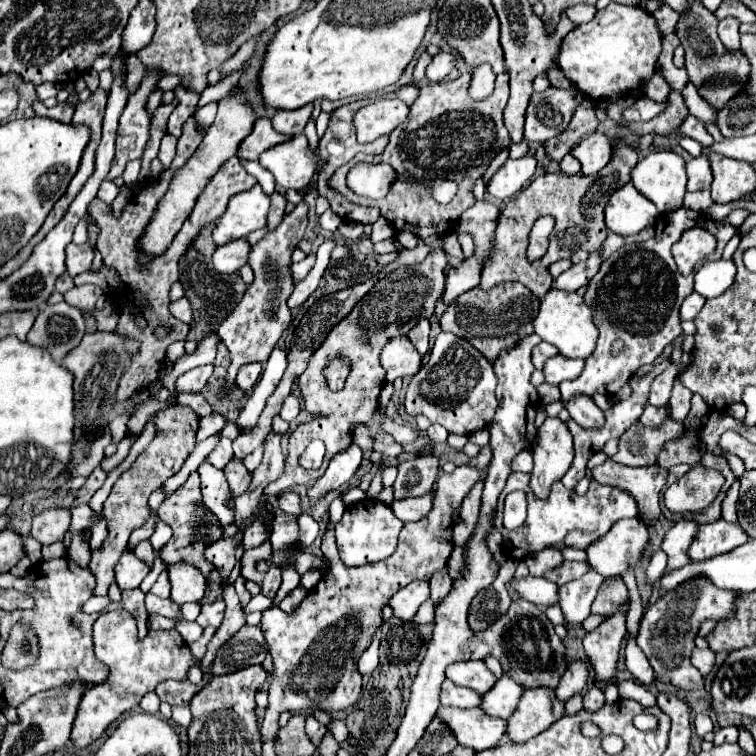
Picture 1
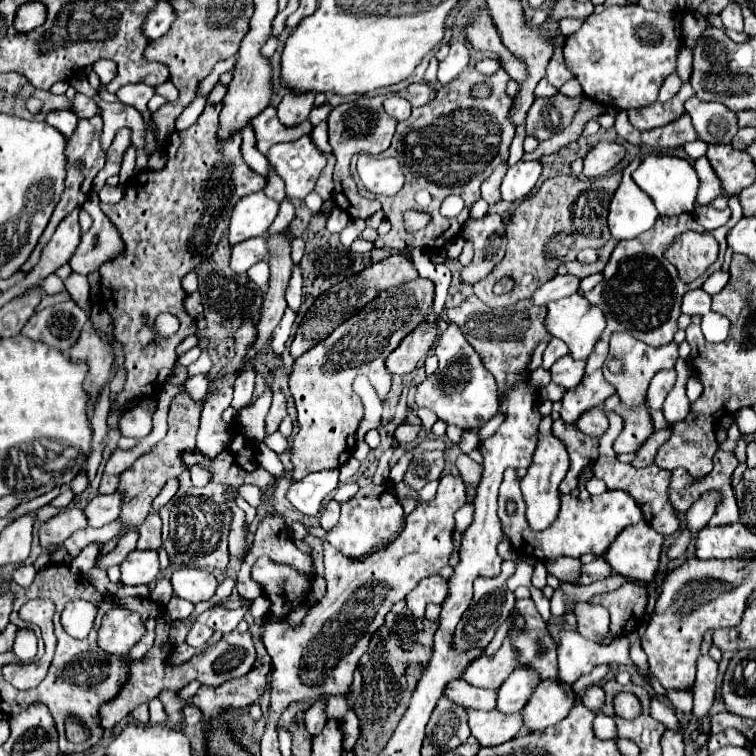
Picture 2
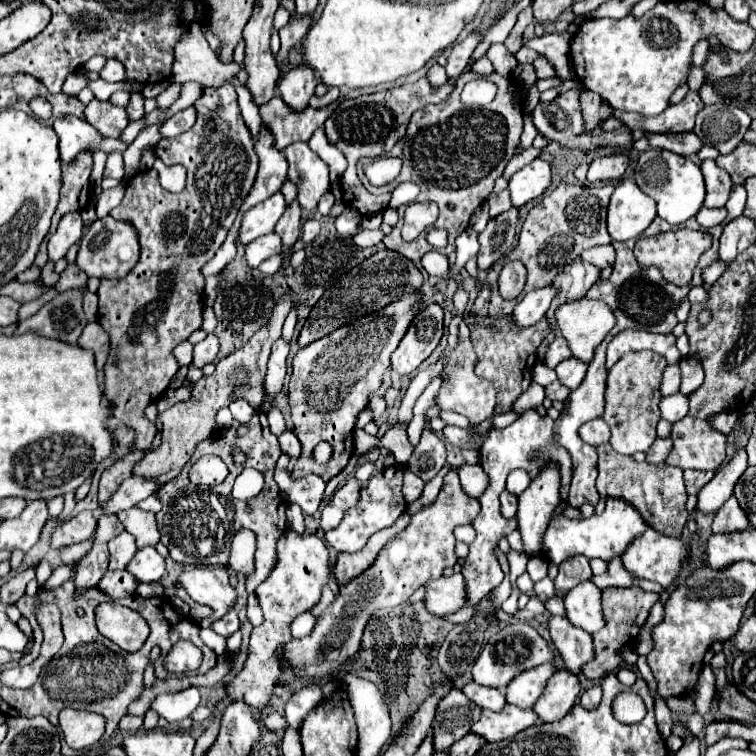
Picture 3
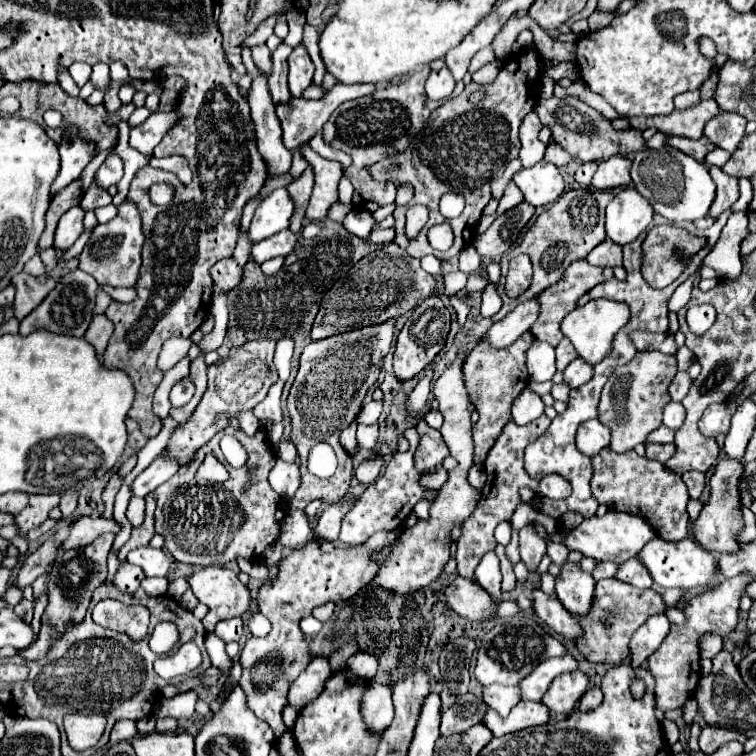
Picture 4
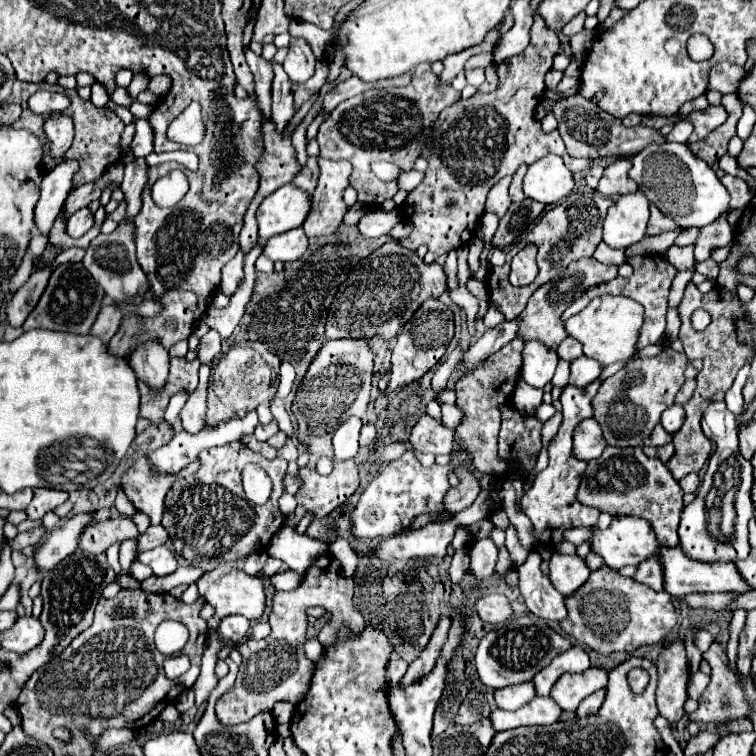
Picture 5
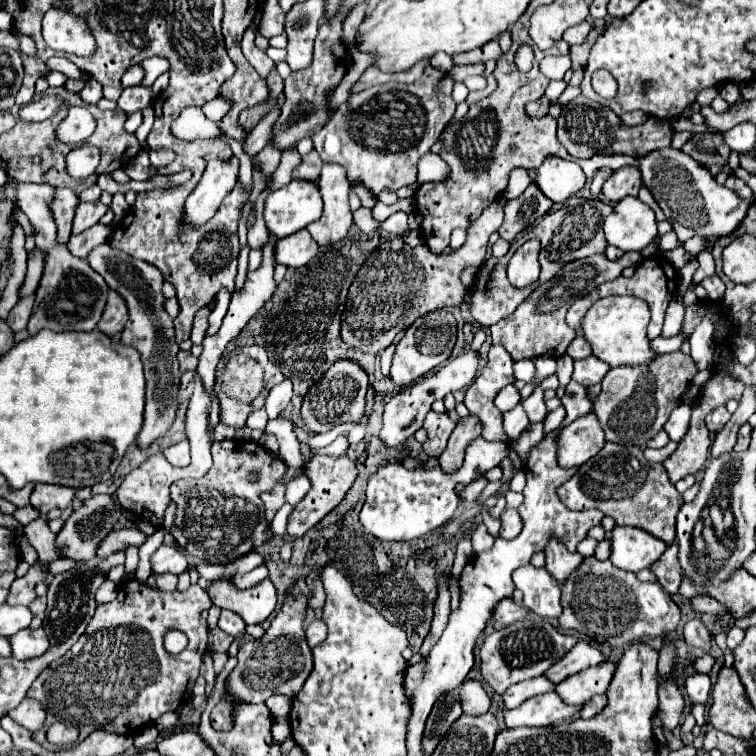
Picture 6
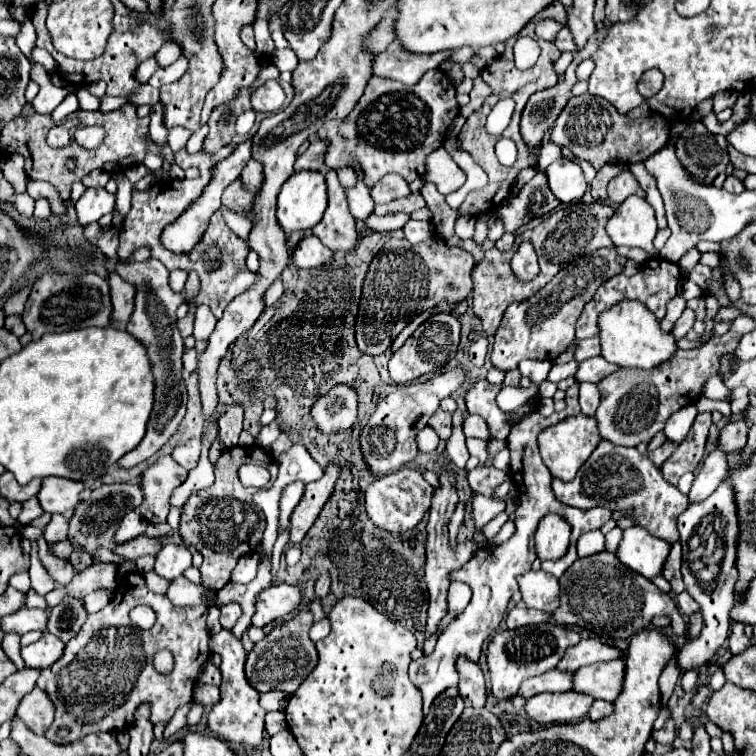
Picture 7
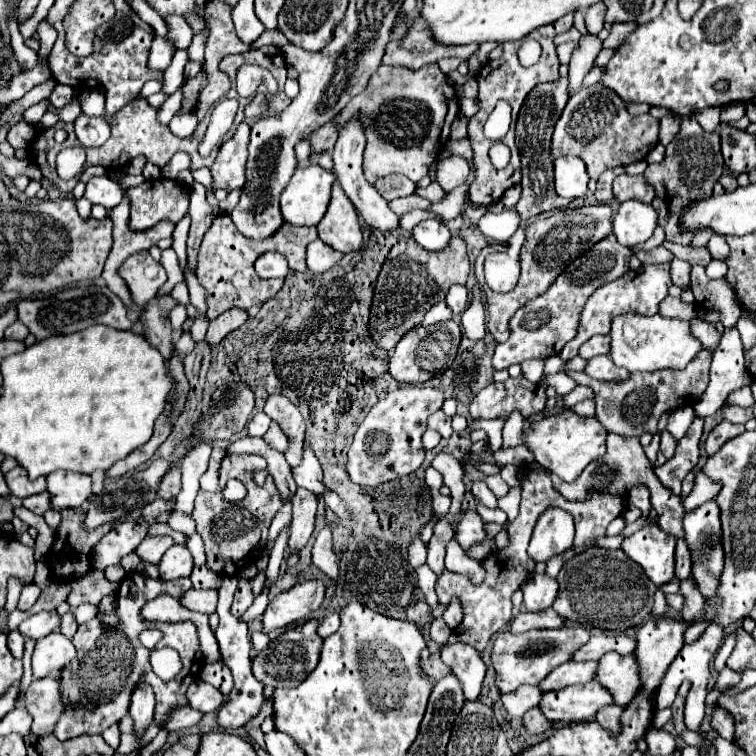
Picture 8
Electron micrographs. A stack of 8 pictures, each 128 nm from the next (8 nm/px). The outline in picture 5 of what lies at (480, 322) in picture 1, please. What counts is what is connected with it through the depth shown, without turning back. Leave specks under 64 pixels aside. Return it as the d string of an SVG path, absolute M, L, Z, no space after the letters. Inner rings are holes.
M522 338L512 340L500 352L496 352L488 360L484 360L484 364L462 374L454 384L456 406L464 412L464 420L454 432L454 436L456 436L454 450L466 448L472 454L474 468L484 474L490 474L490 476L504 476L508 472L508 464L498 458L498 448L496 448L498 430L500 430L500 404L510 402L516 382L520 378L522 348L524 348Z

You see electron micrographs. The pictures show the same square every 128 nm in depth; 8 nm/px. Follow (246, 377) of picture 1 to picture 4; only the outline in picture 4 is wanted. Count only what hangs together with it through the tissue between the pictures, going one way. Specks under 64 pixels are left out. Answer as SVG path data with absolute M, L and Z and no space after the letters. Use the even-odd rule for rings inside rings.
M248 410L248 412L238 412L236 418L238 418L238 422L240 422L240 430L244 430L248 436L254 436L256 430L260 428L260 422L258 422L258 418L252 414L252 410Z

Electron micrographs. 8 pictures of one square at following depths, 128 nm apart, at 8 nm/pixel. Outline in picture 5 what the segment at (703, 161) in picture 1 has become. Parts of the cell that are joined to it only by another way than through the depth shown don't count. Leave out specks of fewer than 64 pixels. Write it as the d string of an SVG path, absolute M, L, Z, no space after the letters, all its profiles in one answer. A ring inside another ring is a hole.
M722 176L720 182L726 186L728 194L730 194L730 204L732 208L738 208L738 210L744 210L748 206L748 202L752 200L752 194L748 192L748 184L742 180L742 178L736 178L736 176ZM720 216L720 220L714 220L712 224L704 226L700 230L700 236L696 240L696 248L694 248L694 258L696 265L710 258L712 250L722 248L722 246L730 246L734 240L734 230L728 226L726 218ZM695 268L688 271L677 272L670 288L668 308L678 307L683 298L685 288L692 280L694 272Z

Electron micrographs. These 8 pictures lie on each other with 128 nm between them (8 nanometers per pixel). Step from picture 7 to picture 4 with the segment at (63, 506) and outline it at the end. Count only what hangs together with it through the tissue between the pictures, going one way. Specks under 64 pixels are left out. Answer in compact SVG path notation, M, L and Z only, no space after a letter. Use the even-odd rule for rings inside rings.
M46 494L46 496L30 496L28 506L14 516L14 524L18 526L18 534L26 536L30 530L38 528L46 518L48 512L60 502L58 494Z

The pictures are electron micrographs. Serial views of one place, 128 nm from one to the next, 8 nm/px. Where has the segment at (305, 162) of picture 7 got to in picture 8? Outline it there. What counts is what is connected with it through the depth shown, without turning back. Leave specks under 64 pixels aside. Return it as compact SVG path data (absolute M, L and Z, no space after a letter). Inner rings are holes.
M332 122L320 126L316 132L312 132L312 136L308 138L310 140L310 146L312 146L312 152L314 154L320 154L320 152L332 152L334 144L336 144L336 126Z

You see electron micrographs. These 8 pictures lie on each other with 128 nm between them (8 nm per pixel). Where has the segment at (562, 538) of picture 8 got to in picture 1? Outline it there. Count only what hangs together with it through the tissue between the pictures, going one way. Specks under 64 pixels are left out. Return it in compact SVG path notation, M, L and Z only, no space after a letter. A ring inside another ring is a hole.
M630 598L618 611L612 614L596 630L588 632L584 638L584 652L594 670L596 682L610 682L616 676L616 662L622 638L626 636L626 614L630 607Z

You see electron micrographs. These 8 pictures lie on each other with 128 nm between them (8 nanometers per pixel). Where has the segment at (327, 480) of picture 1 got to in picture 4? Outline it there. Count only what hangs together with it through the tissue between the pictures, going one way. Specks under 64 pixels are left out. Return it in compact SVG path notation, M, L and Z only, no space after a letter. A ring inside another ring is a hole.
M288 510L282 522L282 532L280 532L280 544L286 548L302 548L314 538L314 532L308 524L308 516L304 510Z

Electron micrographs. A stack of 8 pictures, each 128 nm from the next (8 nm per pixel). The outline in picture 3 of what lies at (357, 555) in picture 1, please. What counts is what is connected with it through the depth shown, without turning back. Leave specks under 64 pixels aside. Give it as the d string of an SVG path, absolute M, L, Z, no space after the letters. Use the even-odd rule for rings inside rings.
M390 466L378 474L374 474L362 488L360 488L360 498L354 508L350 508L342 522L328 530L324 534L324 540L336 550L336 552L358 552L366 546L368 538L386 526L392 526L398 516L406 510L406 500L402 496L402 476L404 476L404 466ZM289 504L286 509L287 527L296 531L298 534L303 534L305 524L303 521L303 514L300 506L297 504Z

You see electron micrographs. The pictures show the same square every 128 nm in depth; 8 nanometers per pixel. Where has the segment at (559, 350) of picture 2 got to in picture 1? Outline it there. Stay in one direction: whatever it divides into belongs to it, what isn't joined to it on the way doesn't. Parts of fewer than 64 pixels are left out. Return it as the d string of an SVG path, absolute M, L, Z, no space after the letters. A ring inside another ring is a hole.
M540 342L536 348L532 348L532 364L542 370L544 362L550 358L550 356L556 356L558 354L558 348L548 344L548 342Z

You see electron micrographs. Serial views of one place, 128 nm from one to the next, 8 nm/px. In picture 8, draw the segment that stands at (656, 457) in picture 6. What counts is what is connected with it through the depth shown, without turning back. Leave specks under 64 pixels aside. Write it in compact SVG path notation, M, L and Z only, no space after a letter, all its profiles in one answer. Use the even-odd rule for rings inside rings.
M662 432L662 442L660 442L660 452L658 452L658 458L656 458L656 466L662 466L676 450L676 440L668 434L668 432Z

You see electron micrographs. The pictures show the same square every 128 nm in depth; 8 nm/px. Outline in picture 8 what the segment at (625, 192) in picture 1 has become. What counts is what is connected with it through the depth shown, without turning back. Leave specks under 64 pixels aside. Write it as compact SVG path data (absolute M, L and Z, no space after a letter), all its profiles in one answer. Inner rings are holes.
M628 200L620 204L620 210L612 222L614 236L622 246L644 244L656 228L656 210L650 204Z

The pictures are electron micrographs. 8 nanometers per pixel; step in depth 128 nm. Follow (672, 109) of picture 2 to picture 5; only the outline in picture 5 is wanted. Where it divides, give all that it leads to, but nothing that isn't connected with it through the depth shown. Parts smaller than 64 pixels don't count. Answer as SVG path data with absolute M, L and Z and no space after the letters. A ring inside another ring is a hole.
M708 106L706 110L700 112L690 112L688 116L676 114L672 118L642 118L642 124L652 126L652 128L660 128L662 124L652 124L650 120L660 120L662 124L676 124L678 120L688 120L694 124L694 132L690 134L687 143L691 144L696 140L704 140L706 134L710 134L714 128L718 128L724 120L726 120L726 110L722 106Z

